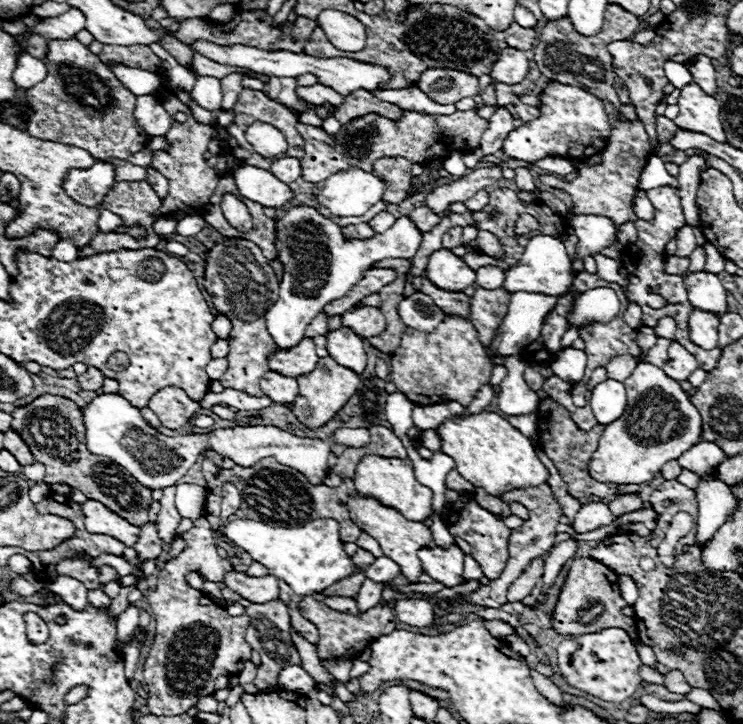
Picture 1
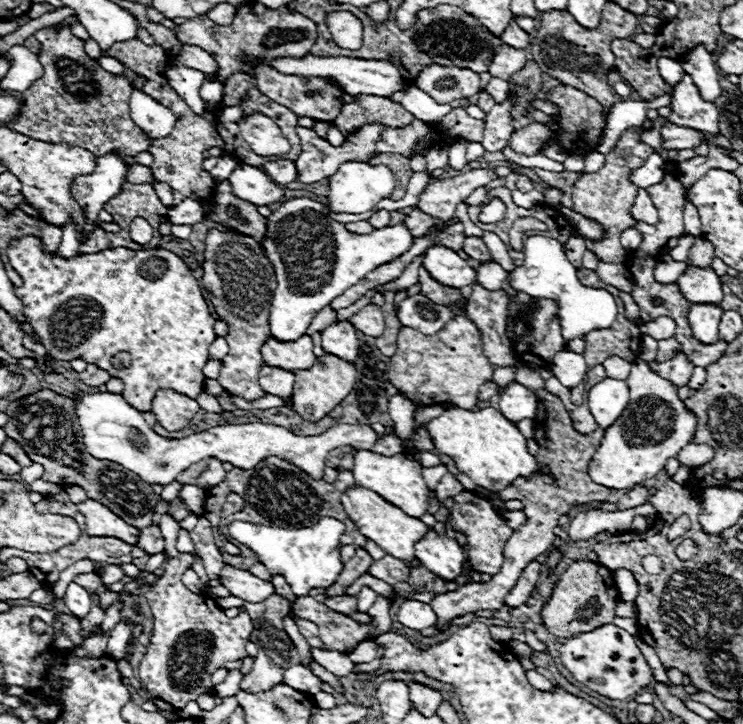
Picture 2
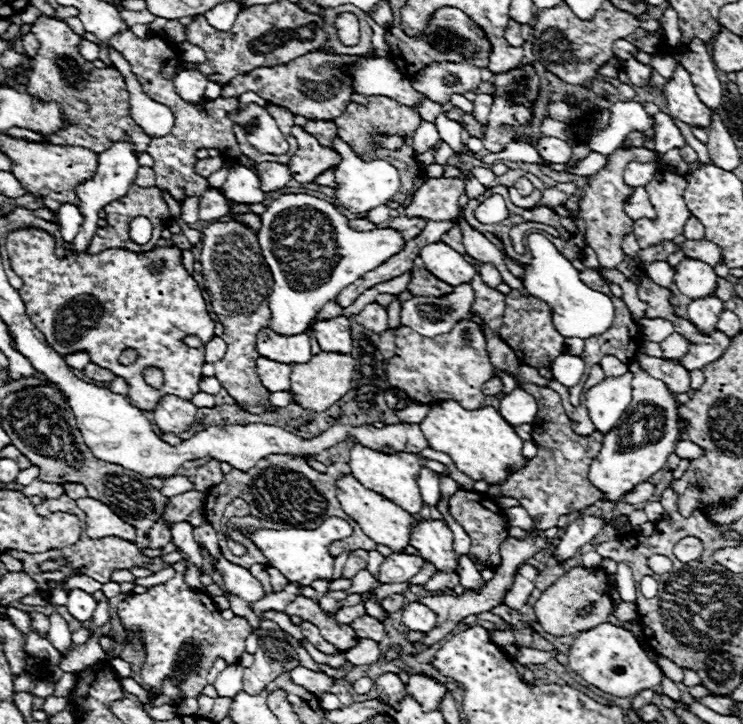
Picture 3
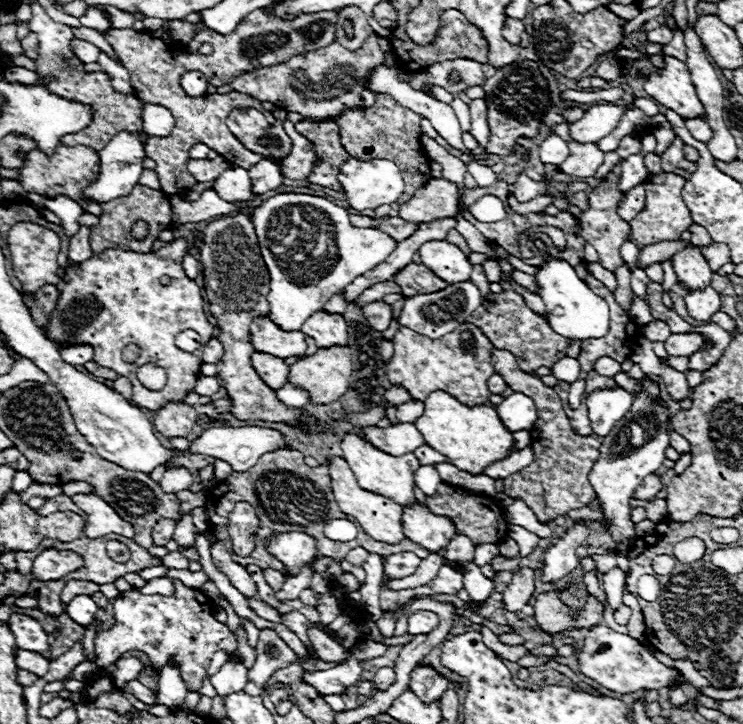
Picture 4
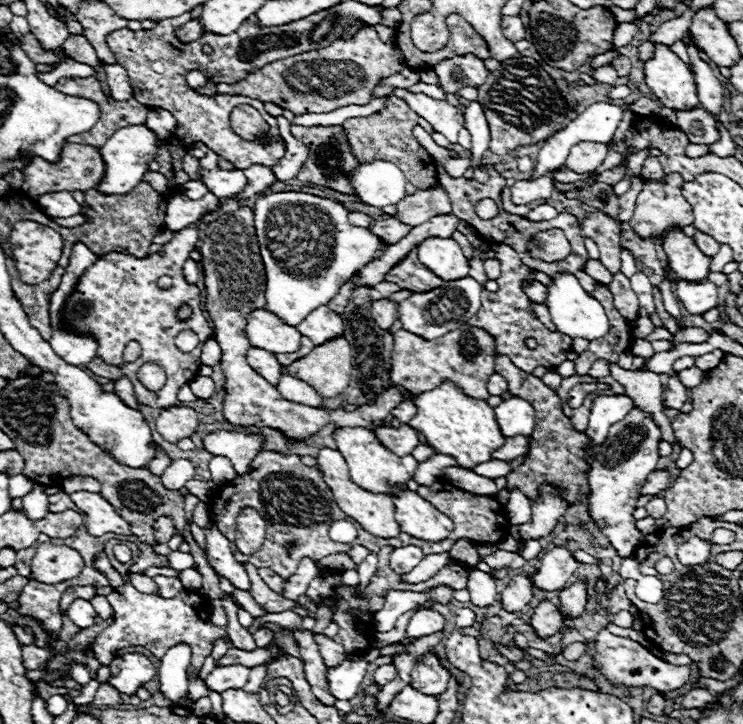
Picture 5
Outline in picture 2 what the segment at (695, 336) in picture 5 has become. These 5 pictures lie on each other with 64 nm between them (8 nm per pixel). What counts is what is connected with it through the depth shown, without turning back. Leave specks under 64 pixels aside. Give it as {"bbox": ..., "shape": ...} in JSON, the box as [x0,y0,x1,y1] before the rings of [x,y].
{"bbox":[656,336,682,362],"shape":[[[676,336],[666,338],[666,340],[658,340],[658,356],[656,356],[658,362],[664,362],[664,360],[672,358],[672,354],[676,354],[676,352],[682,352],[682,346],[676,340]]]}

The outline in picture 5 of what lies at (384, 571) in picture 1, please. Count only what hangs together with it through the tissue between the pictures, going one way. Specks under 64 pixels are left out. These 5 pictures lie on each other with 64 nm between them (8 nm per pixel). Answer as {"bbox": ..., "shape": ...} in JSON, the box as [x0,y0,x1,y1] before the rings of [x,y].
{"bbox":[389,546,424,574],"shape":[[[404,546],[404,548],[396,548],[390,554],[389,563],[392,570],[400,574],[408,574],[412,568],[418,566],[422,558],[424,558],[424,552],[420,546]]]}

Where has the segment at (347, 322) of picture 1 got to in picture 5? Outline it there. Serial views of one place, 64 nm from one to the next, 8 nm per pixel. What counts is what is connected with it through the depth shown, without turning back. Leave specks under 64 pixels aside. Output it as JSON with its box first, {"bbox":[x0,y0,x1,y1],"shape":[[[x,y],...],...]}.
{"bbox":[372,298,398,330],"shape":[[[388,298],[372,302],[372,318],[380,328],[388,330],[394,324],[394,320],[398,320],[398,304]]]}

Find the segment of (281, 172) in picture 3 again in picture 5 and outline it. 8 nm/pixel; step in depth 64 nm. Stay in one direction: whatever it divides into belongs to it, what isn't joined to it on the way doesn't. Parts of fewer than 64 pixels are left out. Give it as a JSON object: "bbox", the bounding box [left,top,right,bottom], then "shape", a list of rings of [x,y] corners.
{"bbox":[236,164,276,200],"shape":[[[254,164],[254,166],[246,168],[244,176],[248,178],[248,186],[240,194],[236,194],[238,200],[246,200],[246,198],[250,198],[254,194],[262,194],[272,182],[276,182],[272,170],[266,168],[266,166],[260,166],[260,164]]]}

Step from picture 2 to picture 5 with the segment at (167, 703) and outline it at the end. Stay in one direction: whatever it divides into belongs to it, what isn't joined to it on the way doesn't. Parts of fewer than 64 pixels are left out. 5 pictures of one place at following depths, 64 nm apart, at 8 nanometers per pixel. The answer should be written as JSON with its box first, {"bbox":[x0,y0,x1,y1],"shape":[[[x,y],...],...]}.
{"bbox":[92,584,230,674],"shape":[[[124,584],[120,588],[114,588],[114,592],[106,598],[114,608],[114,624],[110,624],[94,642],[92,650],[96,652],[100,664],[110,664],[116,657],[116,650],[122,646],[146,646],[156,658],[162,658],[168,648],[186,642],[192,646],[192,662],[188,668],[190,674],[200,672],[204,658],[212,652],[214,640],[218,636],[224,636],[226,642],[230,642],[226,630],[210,622],[208,604],[204,604],[206,600],[190,590],[182,590],[178,596],[166,600],[160,596],[142,594],[132,584]]]}

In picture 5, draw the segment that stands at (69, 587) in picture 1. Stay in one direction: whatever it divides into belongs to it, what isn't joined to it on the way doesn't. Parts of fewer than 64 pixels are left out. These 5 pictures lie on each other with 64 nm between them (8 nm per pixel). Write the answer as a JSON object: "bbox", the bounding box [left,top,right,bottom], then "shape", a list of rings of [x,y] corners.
{"bbox":[66,600,96,628],"shape":[[[76,600],[72,602],[72,606],[68,608],[66,616],[80,628],[88,628],[94,624],[96,618],[96,610],[92,608],[92,604],[88,600]]]}

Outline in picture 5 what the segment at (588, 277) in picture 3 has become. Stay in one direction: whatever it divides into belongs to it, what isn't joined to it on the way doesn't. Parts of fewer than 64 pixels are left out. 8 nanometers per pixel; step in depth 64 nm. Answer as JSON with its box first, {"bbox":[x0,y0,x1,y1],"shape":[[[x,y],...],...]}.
{"bbox":[575,286,632,375],"shape":[[[598,286],[596,294],[598,302],[604,306],[608,320],[610,320],[610,332],[600,338],[600,340],[592,340],[590,348],[580,354],[575,360],[576,373],[578,375],[587,375],[588,368],[596,362],[596,360],[610,360],[610,362],[618,362],[618,356],[630,348],[632,336],[630,336],[630,326],[628,322],[620,316],[620,312],[614,308],[614,300],[612,294],[606,286]]]}

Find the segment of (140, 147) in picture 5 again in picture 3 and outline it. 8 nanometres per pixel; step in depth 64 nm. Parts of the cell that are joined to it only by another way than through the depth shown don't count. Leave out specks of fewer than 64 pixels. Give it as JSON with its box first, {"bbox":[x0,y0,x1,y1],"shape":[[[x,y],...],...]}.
{"bbox":[72,140,140,254],"shape":[[[120,140],[120,142],[114,142],[108,150],[100,152],[100,156],[98,156],[98,170],[92,176],[92,180],[88,180],[88,182],[84,182],[84,184],[80,184],[76,188],[76,194],[80,198],[78,206],[80,206],[80,212],[82,212],[84,220],[82,220],[78,236],[72,242],[72,254],[86,254],[88,244],[90,244],[90,240],[92,240],[96,228],[98,228],[98,224],[96,224],[98,222],[98,210],[102,210],[102,206],[106,206],[108,202],[116,200],[118,196],[128,194],[128,188],[136,180],[138,168],[140,168],[140,164],[138,164],[138,152],[134,150],[132,142]]]}

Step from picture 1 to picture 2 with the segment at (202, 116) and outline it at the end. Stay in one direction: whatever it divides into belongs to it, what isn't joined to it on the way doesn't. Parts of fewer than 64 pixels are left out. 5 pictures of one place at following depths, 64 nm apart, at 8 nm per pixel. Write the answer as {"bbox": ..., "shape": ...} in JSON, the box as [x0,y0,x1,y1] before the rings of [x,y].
{"bbox":[166,62,206,114],"shape":[[[178,62],[170,64],[166,74],[168,74],[168,82],[176,90],[176,94],[180,94],[180,98],[184,98],[184,102],[188,102],[188,106],[196,114],[204,114],[204,102],[200,98],[200,86],[204,84],[206,74],[202,74],[194,68],[186,68]]]}

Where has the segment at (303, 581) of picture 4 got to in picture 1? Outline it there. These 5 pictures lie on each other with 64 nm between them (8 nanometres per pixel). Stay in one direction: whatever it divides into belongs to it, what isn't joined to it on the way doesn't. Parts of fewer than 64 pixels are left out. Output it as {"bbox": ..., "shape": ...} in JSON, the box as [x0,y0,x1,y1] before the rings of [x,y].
{"bbox":[246,602,300,692],"shape":[[[266,602],[266,604],[250,604],[246,606],[246,614],[252,618],[250,628],[246,630],[246,642],[258,650],[260,654],[260,666],[256,670],[254,686],[258,692],[272,692],[278,688],[278,674],[284,666],[288,664],[298,664],[300,656],[296,652],[296,646],[290,638],[290,616],[288,616],[288,606],[280,602]]]}

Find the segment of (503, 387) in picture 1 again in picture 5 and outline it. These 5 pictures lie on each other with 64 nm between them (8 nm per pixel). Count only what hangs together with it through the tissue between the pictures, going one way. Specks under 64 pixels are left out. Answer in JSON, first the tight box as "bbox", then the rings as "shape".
{"bbox":[494,398,534,438],"shape":[[[508,398],[494,408],[500,432],[506,438],[530,436],[534,430],[534,408],[522,398]]]}

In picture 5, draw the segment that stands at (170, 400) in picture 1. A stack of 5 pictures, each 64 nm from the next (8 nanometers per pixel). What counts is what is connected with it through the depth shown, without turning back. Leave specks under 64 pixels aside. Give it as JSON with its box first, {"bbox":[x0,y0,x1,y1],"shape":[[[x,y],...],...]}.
{"bbox":[156,406,200,444],"shape":[[[172,406],[168,410],[162,410],[162,414],[156,420],[156,430],[162,434],[164,440],[176,444],[182,438],[190,438],[198,430],[200,418],[196,410],[188,406]]]}

